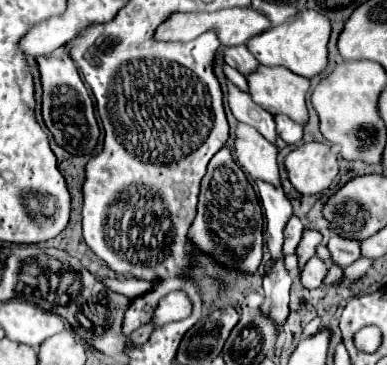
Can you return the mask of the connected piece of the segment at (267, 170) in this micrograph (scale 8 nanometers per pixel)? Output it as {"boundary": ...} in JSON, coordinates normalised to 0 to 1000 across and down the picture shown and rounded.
{"boundary":[[[612,342],[607,381],[607,430],[638,463],[654,490],[685,496],[705,512],[726,512],[721,452],[716,452],[716,403],[695,386],[680,386],[659,353],[638,353],[638,342]]]}

